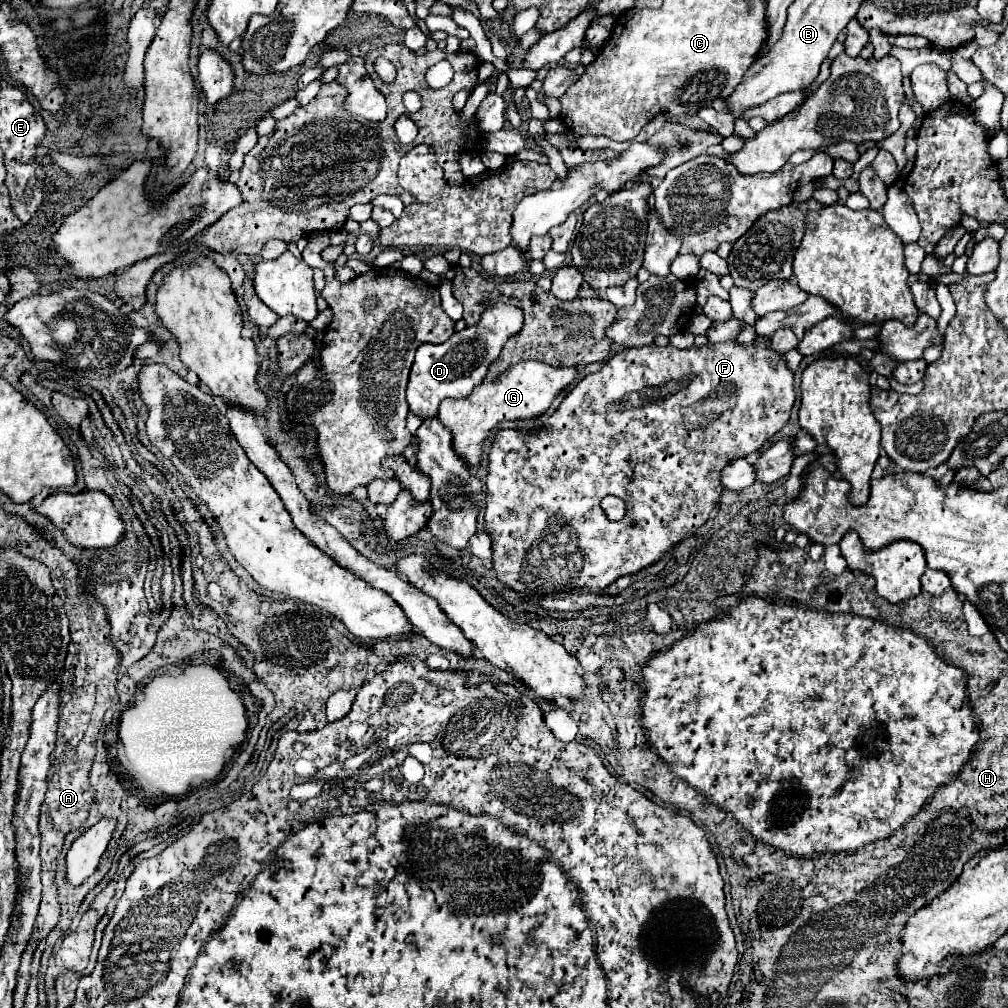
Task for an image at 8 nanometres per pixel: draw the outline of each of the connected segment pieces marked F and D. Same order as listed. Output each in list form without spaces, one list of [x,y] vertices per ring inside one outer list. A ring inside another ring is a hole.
[[[755,338],[749,346],[737,346],[735,342],[715,344],[715,346],[703,346],[703,348],[689,348],[679,350],[675,346],[641,346],[641,348],[625,348],[599,372],[587,374],[583,380],[575,384],[575,388],[563,398],[561,406],[545,420],[545,426],[537,428],[535,432],[523,432],[515,428],[497,430],[495,440],[491,442],[489,452],[489,474],[487,474],[487,496],[485,496],[485,532],[493,540],[493,566],[497,578],[513,588],[515,592],[529,596],[529,598],[547,598],[547,596],[559,596],[577,588],[591,588],[591,592],[599,592],[607,588],[611,582],[615,582],[621,576],[631,576],[639,572],[641,568],[657,562],[671,546],[683,542],[691,534],[695,534],[709,518],[715,502],[719,500],[723,488],[719,484],[721,470],[735,458],[743,458],[751,452],[761,450],[761,446],[777,434],[785,422],[789,420],[793,402],[795,402],[795,390],[793,390],[793,372],[781,362],[781,356],[771,352],[767,348],[767,338]],[[613,494],[625,500],[627,514],[621,522],[611,522],[605,518],[599,502],[603,496]],[[547,534],[547,546],[537,546]]]
[[[495,304],[483,312],[477,326],[469,326],[461,332],[455,332],[443,344],[419,346],[407,386],[407,402],[411,412],[421,418],[429,418],[437,414],[439,402],[443,398],[465,398],[475,386],[483,382],[489,364],[499,356],[507,338],[517,334],[521,326],[523,312],[519,308],[509,304]]]

